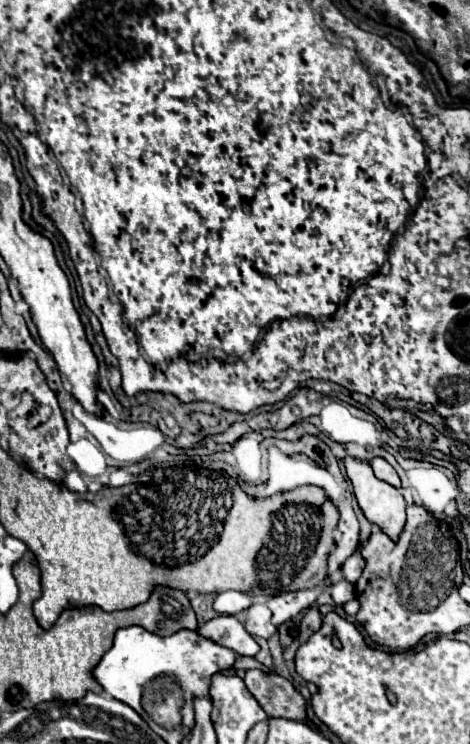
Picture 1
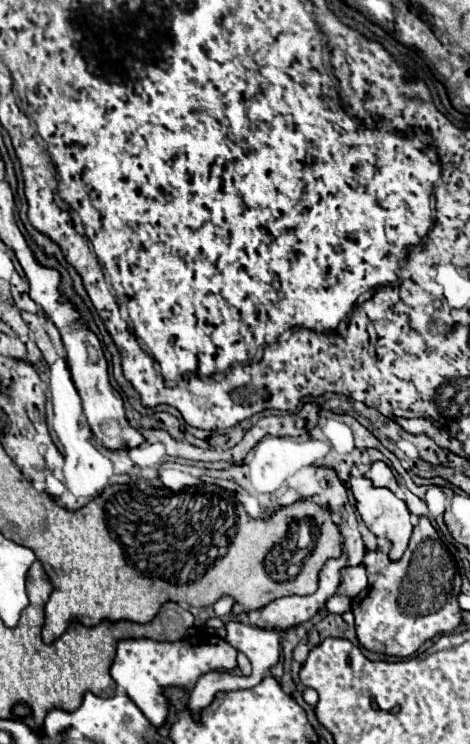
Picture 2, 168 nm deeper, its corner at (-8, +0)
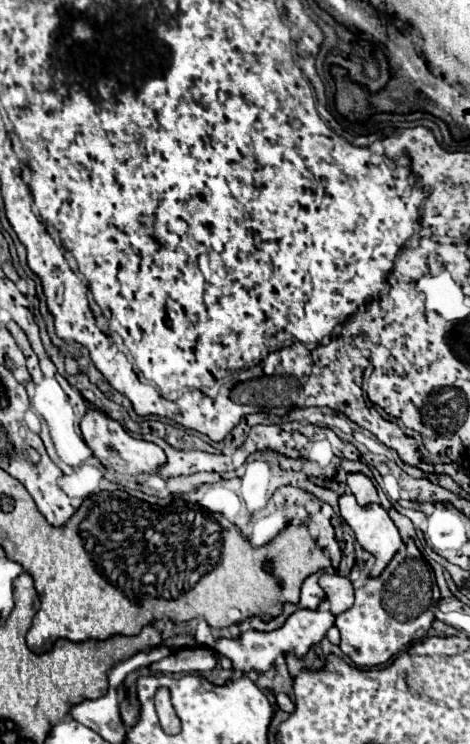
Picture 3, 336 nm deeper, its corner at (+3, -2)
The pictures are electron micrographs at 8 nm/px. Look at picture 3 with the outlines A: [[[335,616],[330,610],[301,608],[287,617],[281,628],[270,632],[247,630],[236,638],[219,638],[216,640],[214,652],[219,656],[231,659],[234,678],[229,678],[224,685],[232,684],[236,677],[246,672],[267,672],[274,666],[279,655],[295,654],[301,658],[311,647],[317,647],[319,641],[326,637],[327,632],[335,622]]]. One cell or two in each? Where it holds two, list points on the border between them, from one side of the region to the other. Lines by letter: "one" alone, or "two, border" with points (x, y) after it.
A: one

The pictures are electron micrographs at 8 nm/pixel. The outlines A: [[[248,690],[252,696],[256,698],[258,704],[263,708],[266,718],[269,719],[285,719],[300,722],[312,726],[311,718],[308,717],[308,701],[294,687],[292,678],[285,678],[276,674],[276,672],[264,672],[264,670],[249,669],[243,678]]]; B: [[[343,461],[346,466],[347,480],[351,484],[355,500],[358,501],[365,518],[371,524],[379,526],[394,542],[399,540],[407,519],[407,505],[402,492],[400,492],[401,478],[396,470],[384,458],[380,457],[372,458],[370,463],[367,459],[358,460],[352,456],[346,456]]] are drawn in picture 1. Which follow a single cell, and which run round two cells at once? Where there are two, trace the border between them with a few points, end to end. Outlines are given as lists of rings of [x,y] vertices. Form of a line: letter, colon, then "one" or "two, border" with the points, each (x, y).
A: one
B: two, border (370, 463), (373, 472), (378, 477), (399, 489)

